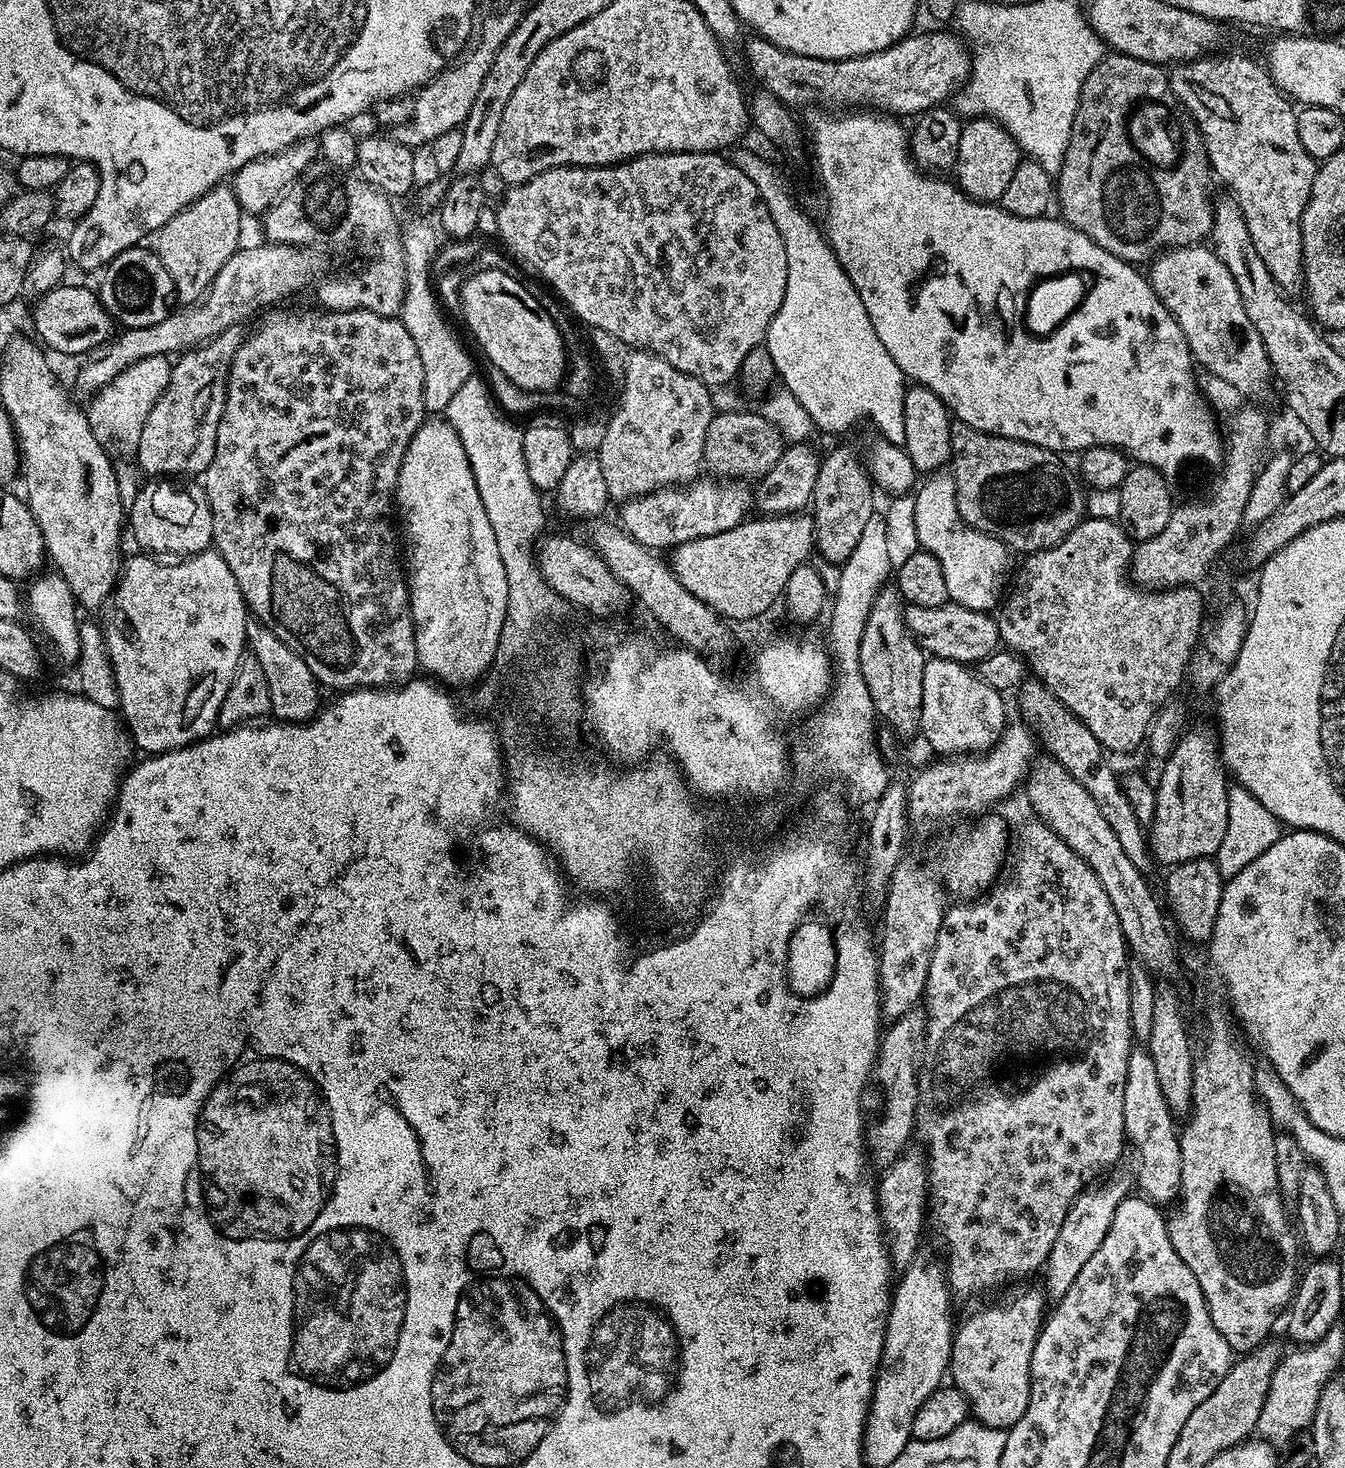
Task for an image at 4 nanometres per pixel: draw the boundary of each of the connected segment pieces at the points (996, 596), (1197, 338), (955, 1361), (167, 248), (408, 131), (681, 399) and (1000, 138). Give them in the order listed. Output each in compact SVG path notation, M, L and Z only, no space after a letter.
M951 471L929 473L923 480L913 495L914 525L919 547L933 554L940 562L951 603L979 612L993 611L1006 592L1011 569L1010 550L1000 540L964 523L958 514L957 488Z
M1189 246L1187 248L1170 248L1151 261L1150 283L1156 296L1170 310L1170 314L1178 322L1182 334L1186 338L1188 348L1192 351L1193 361L1200 364L1208 372L1213 372L1224 384L1229 384L1236 392L1244 396L1264 396L1268 387L1274 384L1272 363L1268 360L1266 346L1254 330L1254 322L1246 318L1246 310L1242 306L1242 298L1238 294L1238 286L1234 278L1230 278L1230 270L1222 266L1215 252L1208 246Z
M1016 1286L1001 1304L959 1321L952 1338L951 1383L968 1399L975 1423L1009 1429L1030 1402L1030 1358L1046 1319L1046 1297L1039 1287Z
M221 182L206 194L202 194L193 204L186 206L170 222L166 222L154 234L154 251L156 257L166 266L166 274L170 274L172 279L172 290L177 301L184 306L199 304L208 295L208 288L214 282L218 270L230 262L230 258L235 254L236 249L241 247L240 240L240 219L242 213L238 206L238 198L234 198L231 187L227 183Z
M504 8L497 16L482 16L478 20L479 31L480 28L484 31L480 44L473 43L470 50L461 52L455 62L442 69L434 79L429 80L415 93L416 105L412 120L398 130L398 138L407 148L419 149L418 146L423 140L424 143L430 142L438 138L438 134L446 134L446 130L460 128L466 114L470 114L470 106L476 97L476 87L488 73L492 58L502 46L502 42L506 42L506 38L510 38L510 34L515 30L518 12L512 8Z
M643 350L629 351L622 383L624 389L620 392L620 405L612 420L606 423L606 438L602 438L598 453L609 497L613 501L625 502L645 496L648 492L657 492L659 488L675 488L692 483L701 475L700 468L705 463L706 430L714 415L713 393L708 385L698 382L698 378L690 374L674 370L670 362Z
M969 119L964 124L962 138L958 142L955 183L972 200L979 200L982 204L998 202L1002 194L1006 194L1006 186L1010 183L1010 178L1014 178L1014 170L1018 170L1021 159L1022 153L1016 139L997 120Z

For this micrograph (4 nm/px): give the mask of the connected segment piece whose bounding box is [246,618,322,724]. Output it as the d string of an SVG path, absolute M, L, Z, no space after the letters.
M249 618L246 622L247 651L258 662L262 662L262 670L266 674L266 683L270 685L270 702L272 703L271 715L277 721L285 724L302 724L312 719L322 707L320 701L321 689L306 662L282 642L282 638L277 638L261 620Z

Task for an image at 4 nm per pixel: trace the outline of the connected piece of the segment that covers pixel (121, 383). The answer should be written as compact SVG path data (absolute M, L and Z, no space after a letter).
M164 356L142 359L132 363L122 374L116 375L91 397L92 402L86 408L87 420L100 444L112 446L114 443L128 448L136 446L147 415L172 379L171 365L171 361Z

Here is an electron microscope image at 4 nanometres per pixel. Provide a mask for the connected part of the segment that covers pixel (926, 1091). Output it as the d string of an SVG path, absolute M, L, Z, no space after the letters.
M1039 818L1031 819L1017 828L1015 825L1003 879L979 898L971 902L956 902L953 908L951 905L945 911L924 987L922 1004L926 1009L926 1019L920 1071L916 1077L920 1101L916 1107L914 1128L928 1147L926 1208L931 1223L932 1220L936 1223L944 1239L944 1248L948 1251L946 1275L953 1289L1000 1288L1007 1280L1020 1282L1031 1272L1039 1273L1048 1260L1054 1238L1058 1238L1058 1230L1062 1230L1062 1222L1077 1194L1101 1174L1115 1169L1120 1154L1126 1150L1122 1090L1126 1080L1126 1062L1134 1047L1130 1022L1128 944L1124 941L1122 926L1118 926L1118 914L1114 914L1114 906L1110 906L1110 897L1106 895L1106 890L1102 890L1102 882L1098 882L1098 874L1094 874L1094 870L1090 870L1090 866L1086 866L1086 862L1082 862L1082 858L1078 858L1078 854L1074 854L1074 850L1070 850L1070 846L1066 846L1066 842L1062 842L1048 824Z

